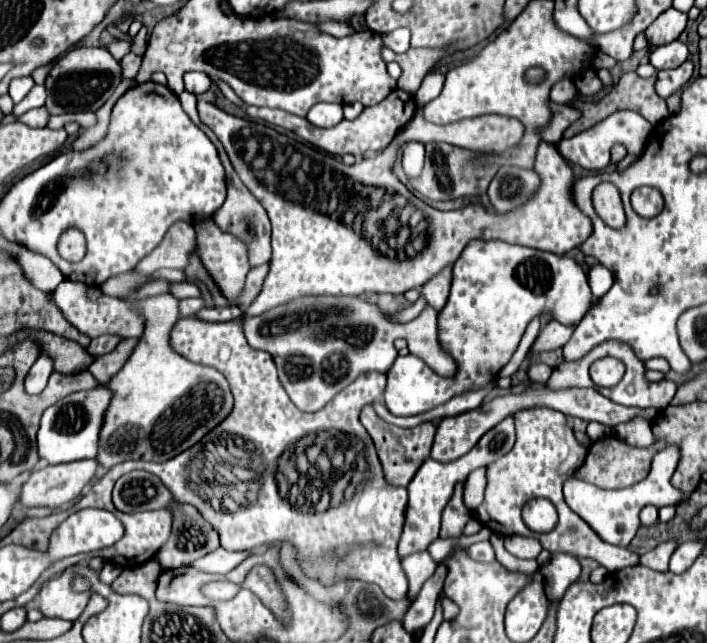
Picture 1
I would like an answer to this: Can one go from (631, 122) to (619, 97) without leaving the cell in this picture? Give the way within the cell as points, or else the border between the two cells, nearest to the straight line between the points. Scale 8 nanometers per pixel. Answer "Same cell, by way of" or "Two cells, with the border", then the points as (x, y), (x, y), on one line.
Two cells, with the border (577, 135), (604, 121), (609, 115), (622, 110), (639, 113), (639, 115), (642, 115), (654, 126)

